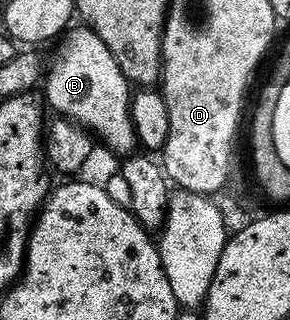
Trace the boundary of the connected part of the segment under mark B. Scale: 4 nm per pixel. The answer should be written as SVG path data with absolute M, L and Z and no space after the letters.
M79 27L73 32L65 31L62 39L55 45L56 57L49 68L47 65L46 75L42 80L43 99L46 104L48 99L47 107L52 107L57 117L80 125L89 133L95 134L98 140L100 135L101 142L110 151L131 153L138 141L132 125L129 82L122 74L118 62L114 62L114 54L110 54L106 42L102 42L102 38L98 38L98 34L91 28Z

